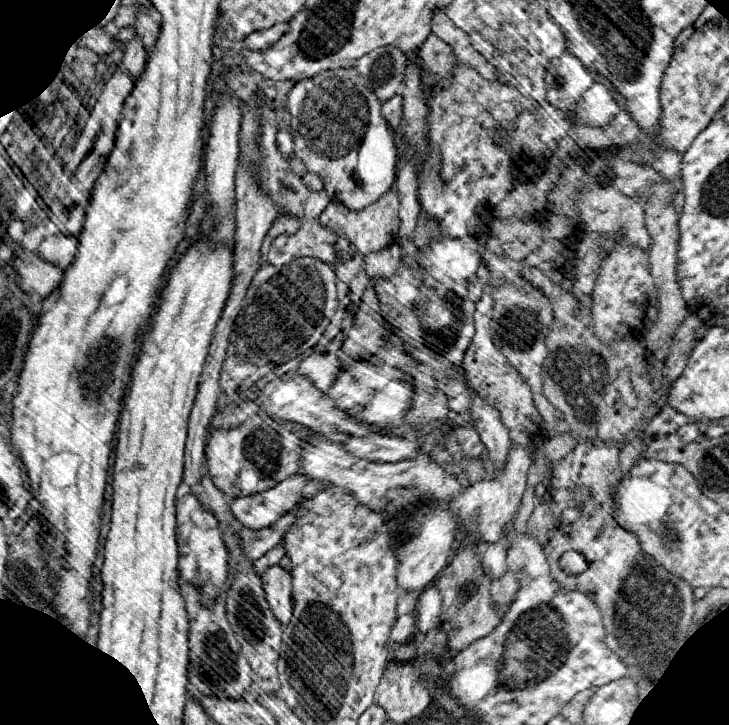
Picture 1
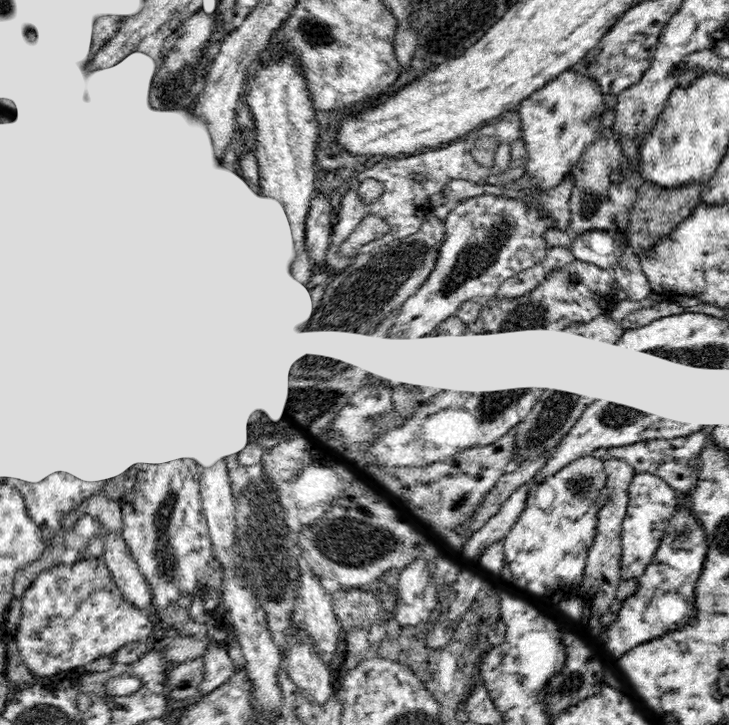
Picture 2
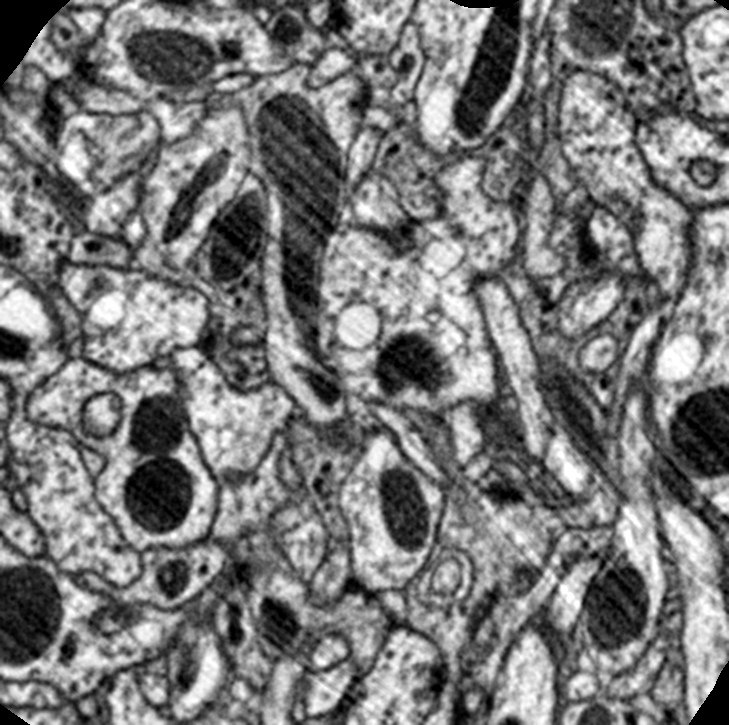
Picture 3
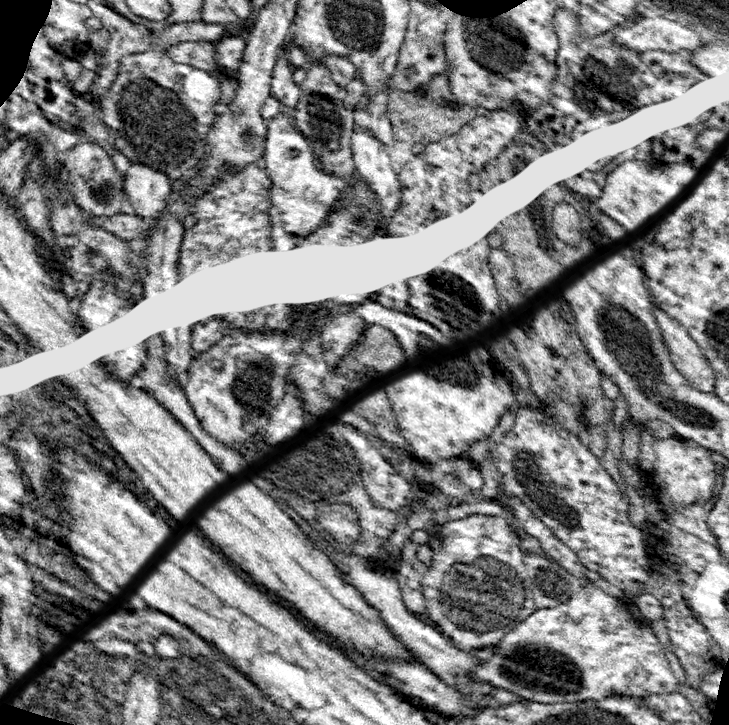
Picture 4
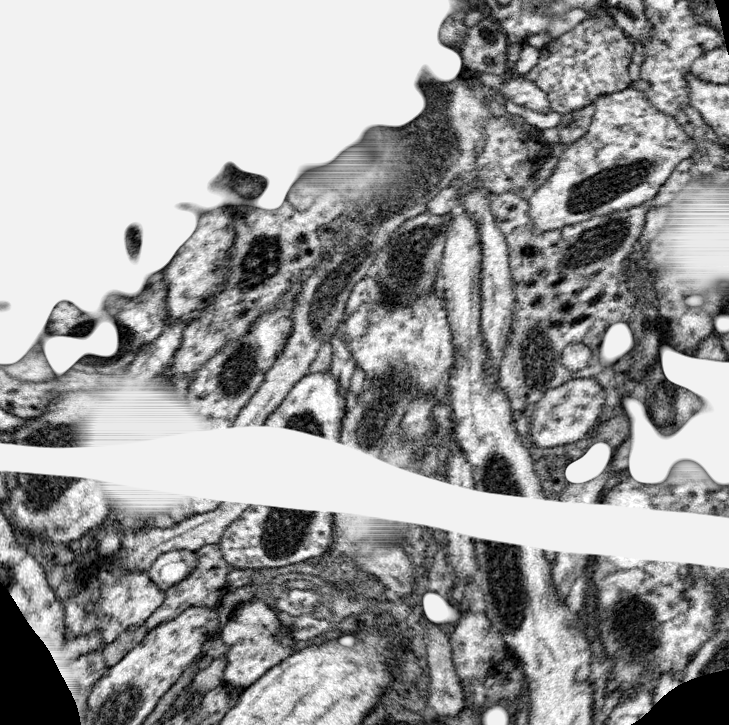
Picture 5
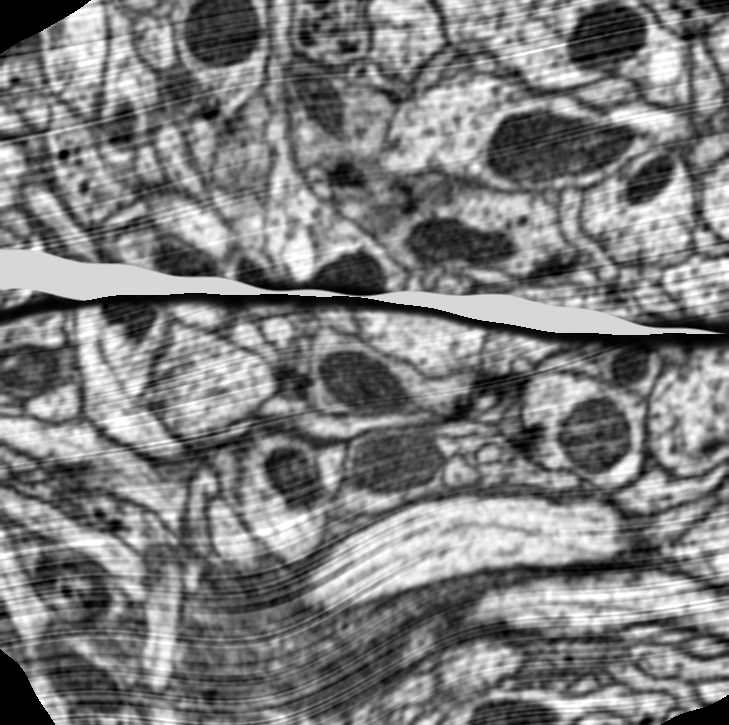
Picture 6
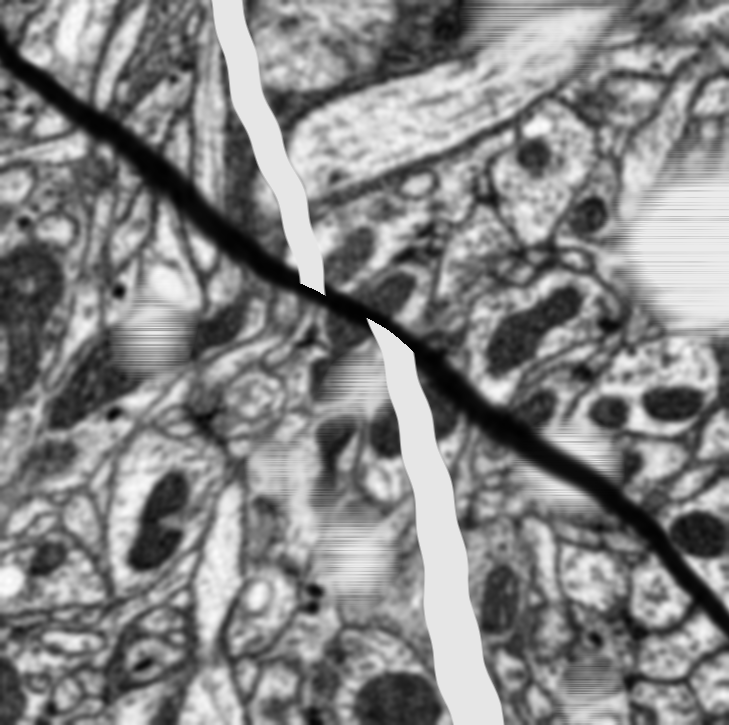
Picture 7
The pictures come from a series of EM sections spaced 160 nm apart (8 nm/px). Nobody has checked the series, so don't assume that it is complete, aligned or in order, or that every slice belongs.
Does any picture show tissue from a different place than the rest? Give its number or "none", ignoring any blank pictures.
none

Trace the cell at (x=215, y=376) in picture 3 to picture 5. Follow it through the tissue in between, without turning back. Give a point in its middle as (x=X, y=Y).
(x=196, y=267)

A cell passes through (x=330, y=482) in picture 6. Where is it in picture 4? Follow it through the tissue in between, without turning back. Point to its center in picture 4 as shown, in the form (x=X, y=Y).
(x=285, y=423)

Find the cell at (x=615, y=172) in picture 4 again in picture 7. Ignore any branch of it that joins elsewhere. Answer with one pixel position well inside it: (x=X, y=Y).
(x=600, y=581)

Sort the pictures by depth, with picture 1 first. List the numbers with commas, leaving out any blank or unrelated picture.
1, 4, 6, 7, 2, 5, 3

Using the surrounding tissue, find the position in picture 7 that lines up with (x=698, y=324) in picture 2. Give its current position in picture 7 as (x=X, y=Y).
(x=682, y=347)

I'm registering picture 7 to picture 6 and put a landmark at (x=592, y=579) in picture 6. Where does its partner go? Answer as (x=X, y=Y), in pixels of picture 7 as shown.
(x=474, y=45)

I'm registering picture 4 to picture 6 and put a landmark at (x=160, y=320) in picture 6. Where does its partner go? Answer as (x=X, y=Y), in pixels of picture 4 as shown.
(x=257, y=171)

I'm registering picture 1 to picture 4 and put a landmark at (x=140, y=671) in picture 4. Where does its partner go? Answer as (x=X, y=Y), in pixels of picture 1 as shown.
(x=0, y=248)

